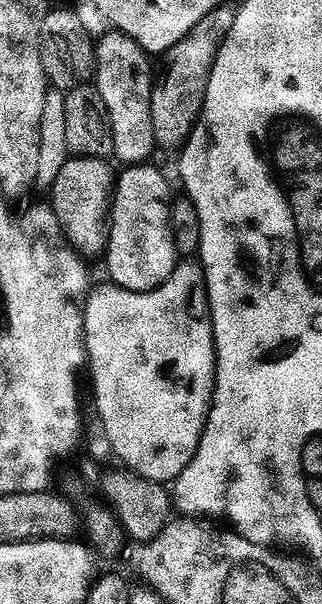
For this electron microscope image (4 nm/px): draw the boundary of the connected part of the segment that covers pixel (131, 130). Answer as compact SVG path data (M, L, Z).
M116 28L107 29L107 34L97 39L94 47L93 85L104 100L106 115L110 121L113 157L126 166L145 163L150 153L156 150L153 138L152 108L150 101L156 87L156 78L150 75L151 55L126 34Z

